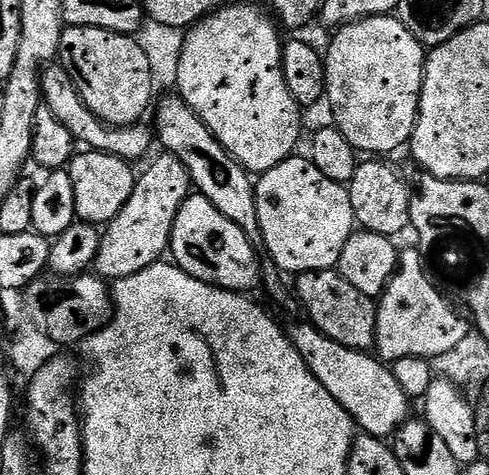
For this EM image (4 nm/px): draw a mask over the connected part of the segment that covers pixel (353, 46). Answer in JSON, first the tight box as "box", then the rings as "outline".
{"box":[325,16,425,155],"outline":[[[398,16],[360,17],[334,30],[331,46],[325,49],[327,76],[326,104],[331,104],[335,116],[334,128],[349,139],[349,143],[363,155],[395,153],[410,142],[419,118],[419,100],[423,90],[425,46],[399,22]]]}

